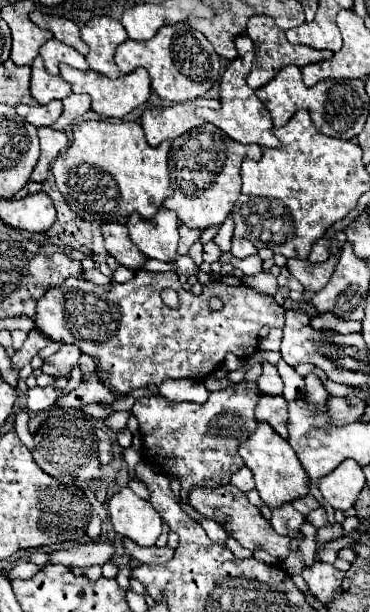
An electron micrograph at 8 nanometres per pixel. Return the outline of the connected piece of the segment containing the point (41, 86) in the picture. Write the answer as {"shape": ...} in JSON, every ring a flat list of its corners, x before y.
{"shape":[[37,57,31,65,31,95,37,99,37,103,49,103,53,99,65,99,71,93,71,85,63,81,63,77,53,77,45,71,43,59]]}

